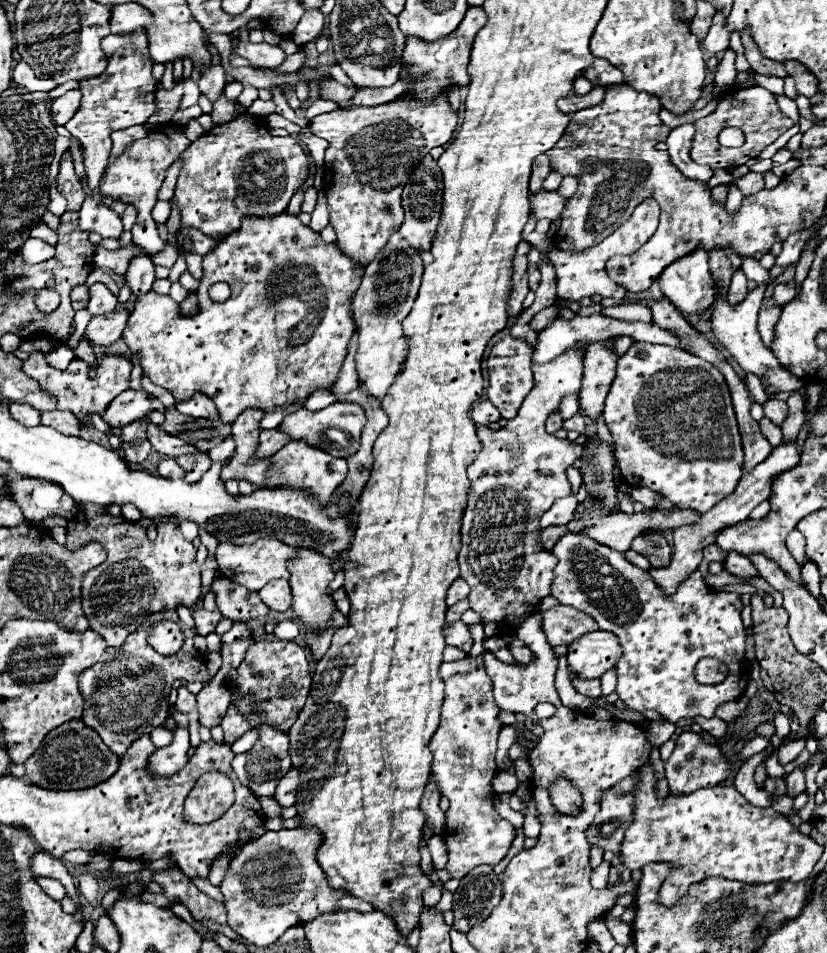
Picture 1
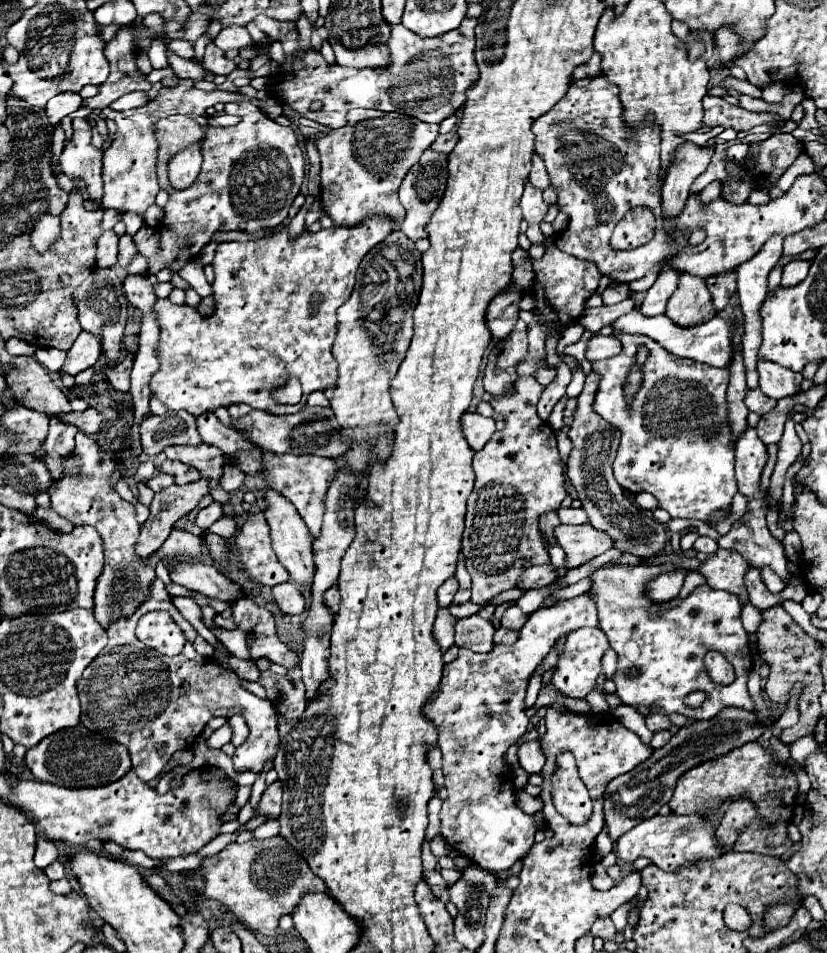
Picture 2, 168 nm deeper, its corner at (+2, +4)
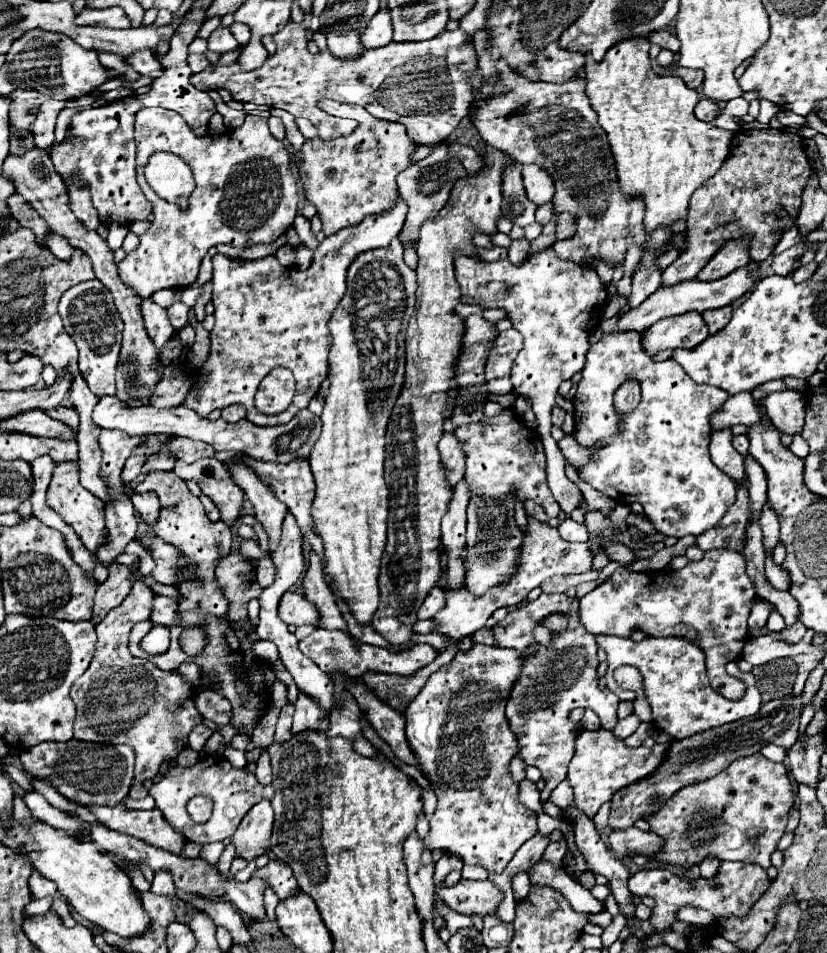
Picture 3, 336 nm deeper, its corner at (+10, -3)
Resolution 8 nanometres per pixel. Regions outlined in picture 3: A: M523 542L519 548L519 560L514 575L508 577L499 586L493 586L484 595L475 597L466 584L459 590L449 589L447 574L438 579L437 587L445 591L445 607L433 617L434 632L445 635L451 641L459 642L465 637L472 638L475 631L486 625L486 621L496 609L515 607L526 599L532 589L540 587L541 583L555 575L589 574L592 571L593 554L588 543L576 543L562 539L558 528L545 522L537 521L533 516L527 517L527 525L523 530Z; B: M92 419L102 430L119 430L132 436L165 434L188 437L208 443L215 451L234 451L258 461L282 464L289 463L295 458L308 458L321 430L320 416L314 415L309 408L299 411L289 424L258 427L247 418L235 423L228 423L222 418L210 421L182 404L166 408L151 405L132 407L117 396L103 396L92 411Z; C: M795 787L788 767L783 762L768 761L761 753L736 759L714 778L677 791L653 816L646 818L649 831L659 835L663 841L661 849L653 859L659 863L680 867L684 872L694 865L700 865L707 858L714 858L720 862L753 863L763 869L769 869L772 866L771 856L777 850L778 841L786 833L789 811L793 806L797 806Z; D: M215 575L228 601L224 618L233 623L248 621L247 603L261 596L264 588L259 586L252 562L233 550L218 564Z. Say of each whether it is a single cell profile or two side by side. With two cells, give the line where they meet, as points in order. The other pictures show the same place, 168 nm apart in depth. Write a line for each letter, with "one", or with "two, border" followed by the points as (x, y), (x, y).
A: one
B: one
C: one
D: one

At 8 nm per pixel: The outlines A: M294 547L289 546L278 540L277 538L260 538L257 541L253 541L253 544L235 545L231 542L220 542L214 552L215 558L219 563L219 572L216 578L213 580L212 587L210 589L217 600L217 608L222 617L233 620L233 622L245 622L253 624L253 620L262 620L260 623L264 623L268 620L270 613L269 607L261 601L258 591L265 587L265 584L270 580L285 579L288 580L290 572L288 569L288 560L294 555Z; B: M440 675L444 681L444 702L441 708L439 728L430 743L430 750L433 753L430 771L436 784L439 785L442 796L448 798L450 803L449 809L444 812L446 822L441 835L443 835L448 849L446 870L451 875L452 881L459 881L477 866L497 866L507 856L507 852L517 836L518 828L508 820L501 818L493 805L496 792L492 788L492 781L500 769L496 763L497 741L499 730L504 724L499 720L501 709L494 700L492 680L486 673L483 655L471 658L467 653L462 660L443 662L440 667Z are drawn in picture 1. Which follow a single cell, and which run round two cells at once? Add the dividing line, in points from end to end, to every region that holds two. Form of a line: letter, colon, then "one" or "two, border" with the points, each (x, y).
A: two, border (218, 574), (224, 575), (249, 590), (257, 592)
B: one

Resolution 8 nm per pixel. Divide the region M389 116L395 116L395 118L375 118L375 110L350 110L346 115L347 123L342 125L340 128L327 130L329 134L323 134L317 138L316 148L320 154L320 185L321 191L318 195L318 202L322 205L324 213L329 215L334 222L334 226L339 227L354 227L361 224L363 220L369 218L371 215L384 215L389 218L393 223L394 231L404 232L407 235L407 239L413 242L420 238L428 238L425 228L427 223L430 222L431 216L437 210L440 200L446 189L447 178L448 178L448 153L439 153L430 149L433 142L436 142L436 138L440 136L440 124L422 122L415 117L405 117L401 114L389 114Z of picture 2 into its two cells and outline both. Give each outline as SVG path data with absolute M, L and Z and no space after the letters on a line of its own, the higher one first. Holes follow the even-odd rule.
M353 109L350 110L349 113L346 115L347 123L345 125L342 125L340 128L327 130L329 134L323 134L323 136L319 136L317 138L317 145L316 148L320 154L320 185L321 185L321 191L318 195L318 202L322 205L324 213L329 215L334 222L334 226L339 227L354 227L358 226L358 224L361 224L363 220L366 218L369 218L371 215L384 215L389 218L389 220L393 223L394 231L400 231L400 228L402 227L402 224L404 222L404 216L406 216L406 213L404 212L403 206L401 205L401 202L399 201L398 197L398 190L401 186L401 183L403 182L403 179L405 179L405 176L407 175L407 172L409 172L411 166L413 164L417 163L419 161L419 158L421 158L421 155L423 155L423 152L425 150L430 149L430 146L433 145L433 142L436 142L436 138L440 136L440 124L434 124L434 123L427 123L422 122L416 119L415 117L405 117L401 114L389 114L389 116L395 116L395 118L383 118L383 119L376 119L375 118L375 110L357 110Z
M428 149L423 152L421 158L417 163L411 166L409 172L403 179L401 186L398 190L398 197L401 205L403 206L406 216L400 228L400 232L407 235L407 239L413 242L420 238L428 238L425 228L427 223L430 222L431 216L437 210L440 200L446 189L448 178L448 153L439 153Z

